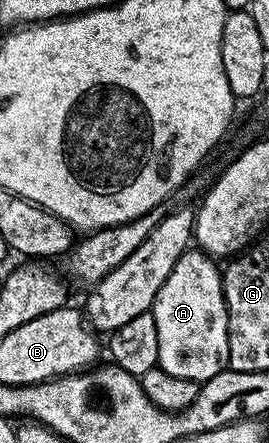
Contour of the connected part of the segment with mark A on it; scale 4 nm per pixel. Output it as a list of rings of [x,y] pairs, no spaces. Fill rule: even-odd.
[[[187,250],[175,261],[168,277],[162,282],[152,308],[158,334],[157,366],[172,373],[172,377],[184,377],[199,385],[220,374],[230,358],[230,314],[226,312],[226,296],[222,293],[223,272],[220,267],[218,271],[214,263],[217,262],[201,250]]]

